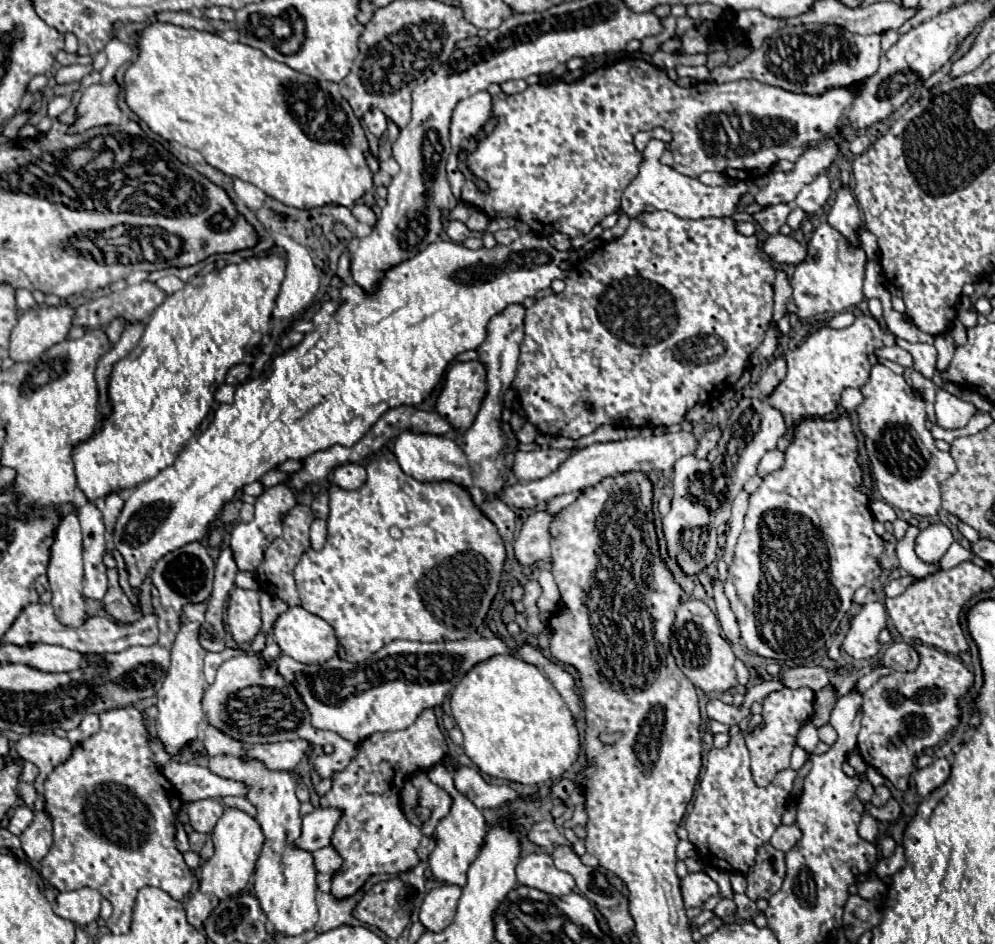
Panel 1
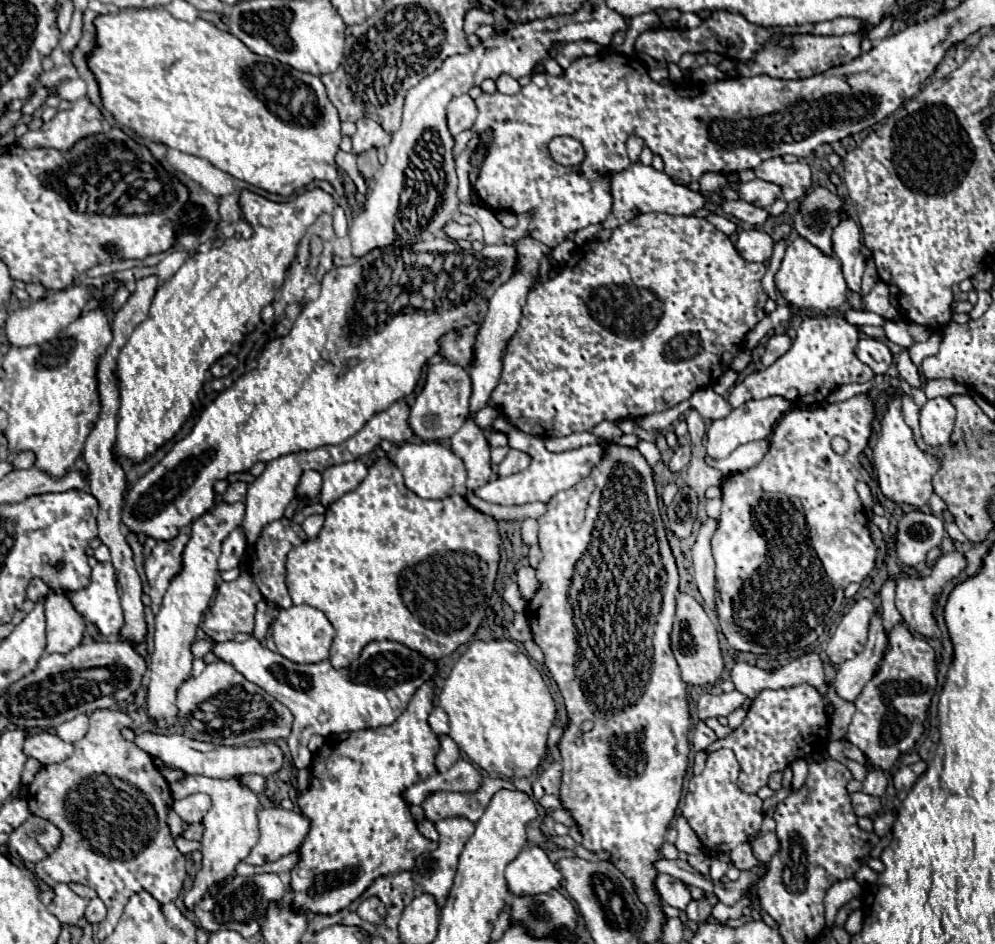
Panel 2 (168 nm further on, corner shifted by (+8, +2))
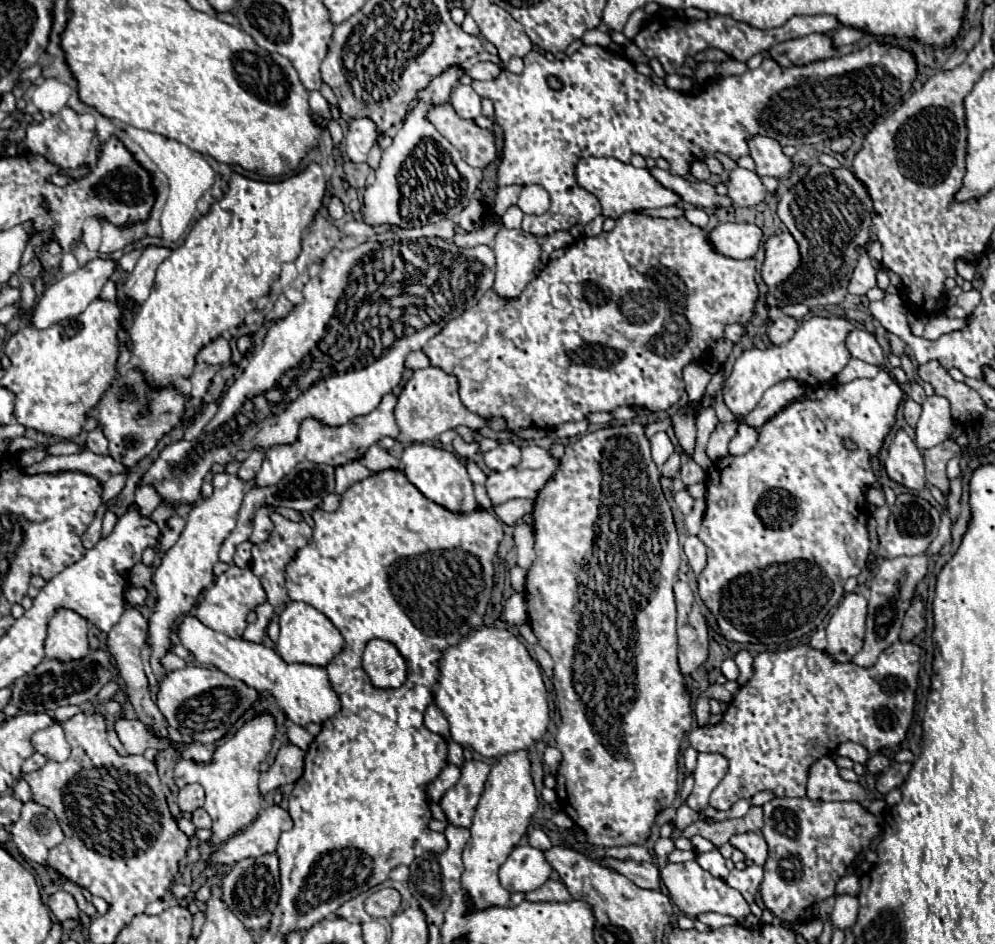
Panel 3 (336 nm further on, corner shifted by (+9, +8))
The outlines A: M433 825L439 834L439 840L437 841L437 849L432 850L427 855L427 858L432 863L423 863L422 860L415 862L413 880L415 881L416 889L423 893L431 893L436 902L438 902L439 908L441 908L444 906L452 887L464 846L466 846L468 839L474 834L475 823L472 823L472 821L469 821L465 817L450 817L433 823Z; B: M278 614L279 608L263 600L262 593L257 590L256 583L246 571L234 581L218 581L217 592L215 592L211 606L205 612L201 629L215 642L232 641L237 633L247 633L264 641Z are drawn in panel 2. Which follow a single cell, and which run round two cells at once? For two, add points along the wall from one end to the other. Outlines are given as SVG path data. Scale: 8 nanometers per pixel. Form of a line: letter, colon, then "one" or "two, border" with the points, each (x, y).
A: one
B: two, border (262, 600), (255, 605), (252, 635)

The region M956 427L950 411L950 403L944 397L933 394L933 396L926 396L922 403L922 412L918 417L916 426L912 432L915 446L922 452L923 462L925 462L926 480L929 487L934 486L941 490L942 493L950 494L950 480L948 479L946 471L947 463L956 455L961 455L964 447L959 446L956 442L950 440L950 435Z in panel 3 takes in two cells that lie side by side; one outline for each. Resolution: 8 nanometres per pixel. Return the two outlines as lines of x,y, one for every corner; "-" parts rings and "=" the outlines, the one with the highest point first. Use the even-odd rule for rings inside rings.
936,394
926,396
922,403
922,412
912,432
915,446
920,452
932,449
950,440
949,436
954,427
956,424
951,416
950,403
947,399
=
948,440
922,452
929,487
934,486
940,489
942,493
950,494
950,480
945,473
945,468
950,459
956,457
956,455
961,455
963,451
964,447
959,446
952,440

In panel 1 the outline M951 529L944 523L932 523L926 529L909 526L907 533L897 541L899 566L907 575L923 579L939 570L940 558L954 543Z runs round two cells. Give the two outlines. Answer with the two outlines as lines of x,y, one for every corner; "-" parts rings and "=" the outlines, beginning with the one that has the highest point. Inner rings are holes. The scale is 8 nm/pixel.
932,523
920,530
915,540
914,552
924,563
938,565
940,558
955,541
952,535
951,529
944,523
=
909,526
904,538
897,541
896,547
899,566
906,571
907,575
911,575
917,580
928,577
939,570
937,564
924,563
914,552
915,540
920,530
916,526

